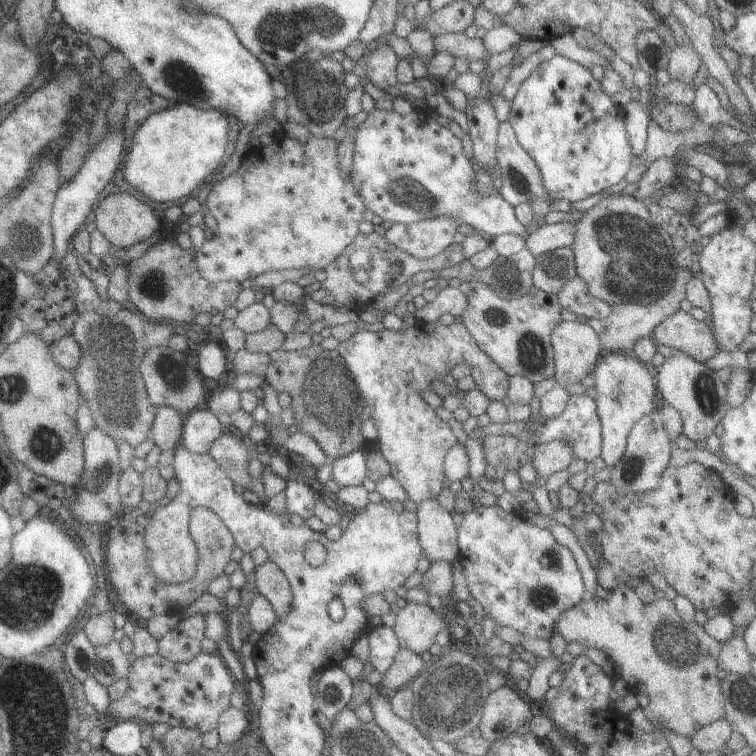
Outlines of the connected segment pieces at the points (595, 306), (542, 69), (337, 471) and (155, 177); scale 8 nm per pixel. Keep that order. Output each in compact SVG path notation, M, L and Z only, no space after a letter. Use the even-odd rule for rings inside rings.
M575 275L556 294L558 303L575 316L588 319L602 319L609 314L610 306L587 292L587 285Z
M556 54L549 60L541 61L533 72L521 82L515 96L510 100L510 109L506 120L509 121L509 124L512 126L519 146L527 152L531 160L537 165L543 188L547 191L550 200L563 198L563 200L567 200L571 203L577 202L577 200L583 200L591 196L591 194L597 194L603 190L605 191L624 178L625 173L629 170L630 162L632 161L632 150L628 143L628 136L622 118L617 116L616 104L613 104L609 97L601 90L600 81L593 78L589 71L590 69L586 69L584 66Z
M363 450L353 451L331 463L330 479L340 488L361 485L365 480L366 466Z
M175 103L150 114L135 130L123 164L123 180L153 202L175 202L214 173L227 144L227 114Z

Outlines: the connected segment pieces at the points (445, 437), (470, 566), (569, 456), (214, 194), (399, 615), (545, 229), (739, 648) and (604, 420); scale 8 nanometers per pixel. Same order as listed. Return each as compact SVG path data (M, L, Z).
M414 320L414 326L404 325L397 331L368 331L361 330L335 349L343 359L344 365L362 398L365 407L370 406L370 417L376 428L376 442L383 458L389 463L390 475L406 492L407 499L415 504L435 498L446 483L442 471L442 462L445 453L457 441L447 422L435 415L434 408L430 407L417 395L417 390L430 388L432 380L442 380L457 363L466 362L470 366L470 376L473 378L475 389L484 394L491 401L504 399L508 389L508 374L505 374L471 338L461 322L455 321L449 325L442 325L438 321L423 322Z
M480 505L465 512L452 513L452 519L458 544L456 561L461 566L467 590L495 624L512 628L526 637L547 641L558 616L587 596L569 549L558 544L547 528L539 528L521 518L520 512L506 512L497 505Z
M560 440L537 443L532 447L531 462L537 476L548 477L558 470L565 469L574 459L570 446Z
M281 129L272 133L273 140L266 147L262 147L249 152L249 156L243 158L243 162L239 164L239 167L235 172L224 177L223 180L215 182L213 187L209 190L204 205L207 207L207 211L215 219L217 230L213 233L212 238L205 239L199 246L199 248L192 250L195 268L201 278L208 280L210 283L217 283L221 281L231 281L239 284L247 278L253 279L262 272L270 270L283 270L286 268L312 268L313 270L324 269L330 262L345 248L353 239L354 236L359 233L357 226L362 220L364 207L362 198L358 195L356 187L351 184L348 178L341 178L339 176L338 163L336 162L336 148L338 142L335 142L333 136L331 137L316 137L309 135L307 141L304 144L299 144L294 139L284 136Z
M406 602L394 615L392 631L398 646L416 655L428 650L435 643L437 632L448 626L447 620L435 614L429 606L415 602Z
M574 220L553 224L543 223L526 236L524 247L536 257L538 254L548 253L559 247L569 247L575 237Z
M736 634L721 643L716 661L717 666L726 673L737 673L741 676L750 674L750 654L743 639Z
M603 351L589 375L595 382L592 393L596 404L596 415L600 420L600 435L602 436L600 458L605 466L612 467L622 457L626 445L626 436L633 424L659 404L655 380L641 361L638 361L631 354L627 354L627 352L615 353L614 351Z

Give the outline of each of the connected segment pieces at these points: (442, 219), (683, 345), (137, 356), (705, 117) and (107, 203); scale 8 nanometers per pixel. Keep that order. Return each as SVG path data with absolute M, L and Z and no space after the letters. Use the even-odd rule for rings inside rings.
M441 215L405 225L392 224L384 230L383 238L391 246L416 259L428 259L452 243L459 225L454 218Z
M680 308L657 324L649 337L655 344L669 346L702 363L718 351L709 326Z
M121 306L117 313L111 316L105 313L97 314L95 311L78 314L71 325L69 334L82 352L81 360L71 370L73 382L77 382L77 390L81 392L81 398L85 398L85 406L89 406L89 414L93 414L93 426L105 432L115 442L123 441L136 447L149 437L148 432L156 411L156 406L153 406L147 398L138 366L143 353L148 348L165 344L173 334L173 330L169 324L149 320L141 316L139 312L132 312L129 307ZM101 414L111 414L111 418L107 418L103 428L101 428Z
M709 81L695 87L691 106L698 120L709 127L724 123L728 118L727 111L721 107Z
M110 193L93 208L93 224L113 247L130 247L159 228L159 219L131 193Z

